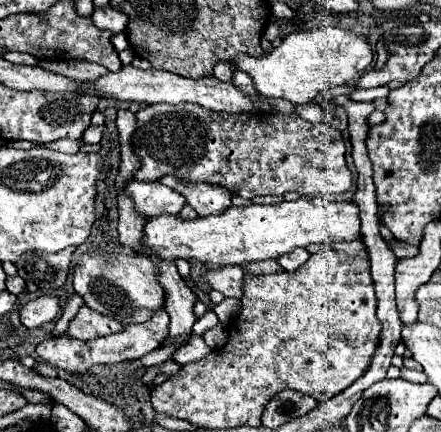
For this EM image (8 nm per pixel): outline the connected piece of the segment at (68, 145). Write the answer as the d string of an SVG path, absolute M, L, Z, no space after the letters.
M68 138L56 140L44 145L44 148L50 148L64 153L76 153L83 142L70 140Z

